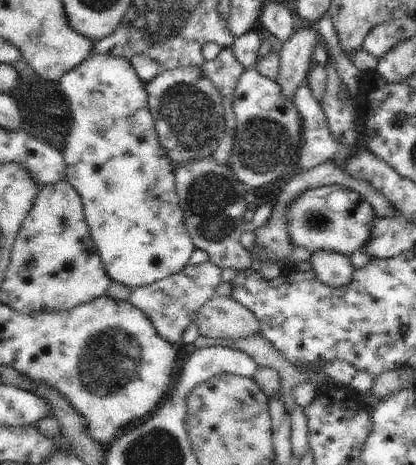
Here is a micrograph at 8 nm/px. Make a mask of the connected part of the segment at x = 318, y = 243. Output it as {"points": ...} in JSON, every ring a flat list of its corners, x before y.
{"points":[[325,185,313,190,305,190,301,198,287,206,287,228,291,244,303,246,311,253,319,250,339,252,350,256,355,250,365,248,371,240,371,230,375,222,376,212,359,192,349,190,345,186]]}

